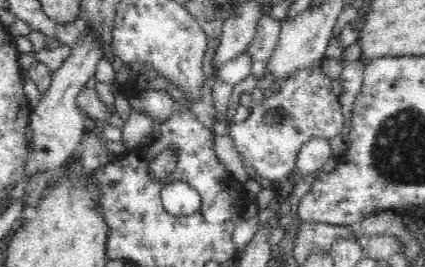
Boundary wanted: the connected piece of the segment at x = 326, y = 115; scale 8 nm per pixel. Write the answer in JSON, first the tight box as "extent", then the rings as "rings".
{"extent":[229,57,344,187],"rings":[[[322,57],[320,61],[311,66],[296,70],[291,76],[285,77],[283,82],[278,84],[270,97],[256,95],[249,105],[250,111],[247,119],[242,122],[232,124],[229,129],[229,136],[234,140],[234,148],[238,151],[245,168],[248,172],[254,172],[254,178],[261,177],[268,179],[276,187],[281,183],[289,181],[296,163],[298,163],[298,155],[300,148],[310,139],[330,139],[340,134],[344,127],[344,116],[342,116],[342,106],[340,103],[340,95],[342,86],[340,81],[330,78],[324,74],[320,62],[326,58]]]}

